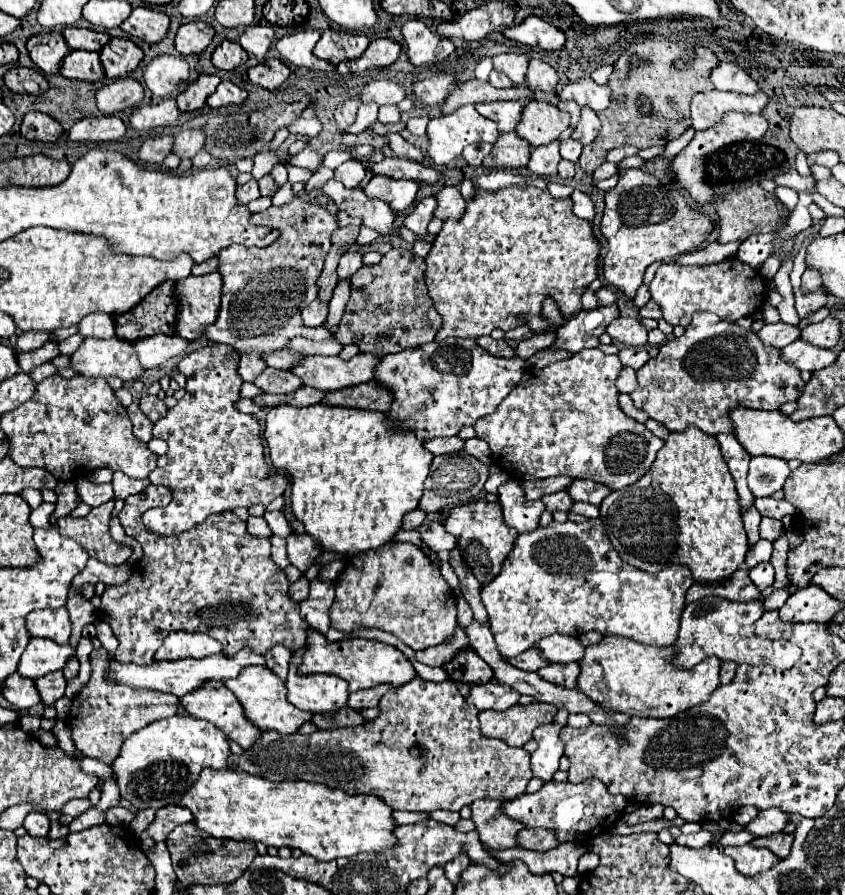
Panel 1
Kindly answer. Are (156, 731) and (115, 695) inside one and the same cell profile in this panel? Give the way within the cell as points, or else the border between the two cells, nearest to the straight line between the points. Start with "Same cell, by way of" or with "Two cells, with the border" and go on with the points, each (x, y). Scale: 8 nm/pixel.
Two cells, with the border (111, 765), (119, 755), (123, 742), (134, 731), (141, 730), (141, 728), (148, 726), (151, 722), (155, 722), (155, 720), (176, 715)

